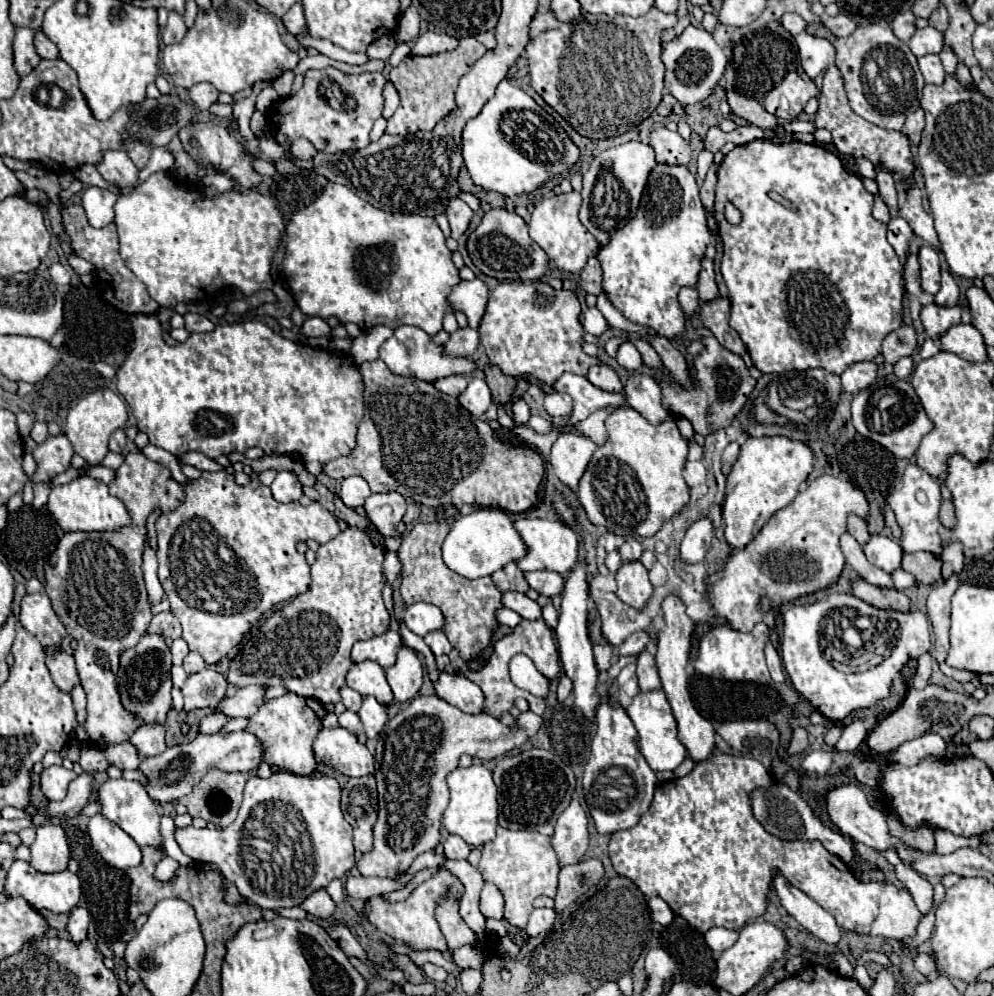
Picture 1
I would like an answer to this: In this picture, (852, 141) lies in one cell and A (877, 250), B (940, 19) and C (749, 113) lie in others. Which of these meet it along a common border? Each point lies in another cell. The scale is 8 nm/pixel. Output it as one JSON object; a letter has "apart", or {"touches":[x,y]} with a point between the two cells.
{"A":{"touches":[837,153]},"B":"apart","C":"apart"}

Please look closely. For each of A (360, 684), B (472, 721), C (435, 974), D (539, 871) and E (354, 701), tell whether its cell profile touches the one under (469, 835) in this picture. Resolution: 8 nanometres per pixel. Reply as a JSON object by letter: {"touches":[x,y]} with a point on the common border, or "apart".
{"A":"apart","B":{"touches":[449,795]},"C":"apart","D":{"touches":[490,840]},"E":"apart"}

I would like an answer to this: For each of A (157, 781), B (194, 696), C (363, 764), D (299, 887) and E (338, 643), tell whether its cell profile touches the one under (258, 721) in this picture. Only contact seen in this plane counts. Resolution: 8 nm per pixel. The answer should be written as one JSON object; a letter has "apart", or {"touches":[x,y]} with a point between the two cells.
{"A":{"touches":[258,742]},"B":"apart","C":{"touches":[311,747]},"D":{"touches":[298,774]},"E":{"touches":[307,696]}}

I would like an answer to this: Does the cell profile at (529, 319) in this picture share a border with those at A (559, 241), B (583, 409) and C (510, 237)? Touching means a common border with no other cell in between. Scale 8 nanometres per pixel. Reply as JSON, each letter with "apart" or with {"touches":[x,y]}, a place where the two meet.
{"A":"apart","B":{"touches":[565,372]},"C":{"touches":[523,280]}}

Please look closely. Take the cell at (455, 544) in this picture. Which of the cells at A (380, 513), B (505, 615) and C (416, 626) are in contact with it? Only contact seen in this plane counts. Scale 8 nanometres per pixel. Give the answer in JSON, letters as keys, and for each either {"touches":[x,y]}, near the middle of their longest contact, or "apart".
{"A":"apart","B":"apart","C":"apart"}

